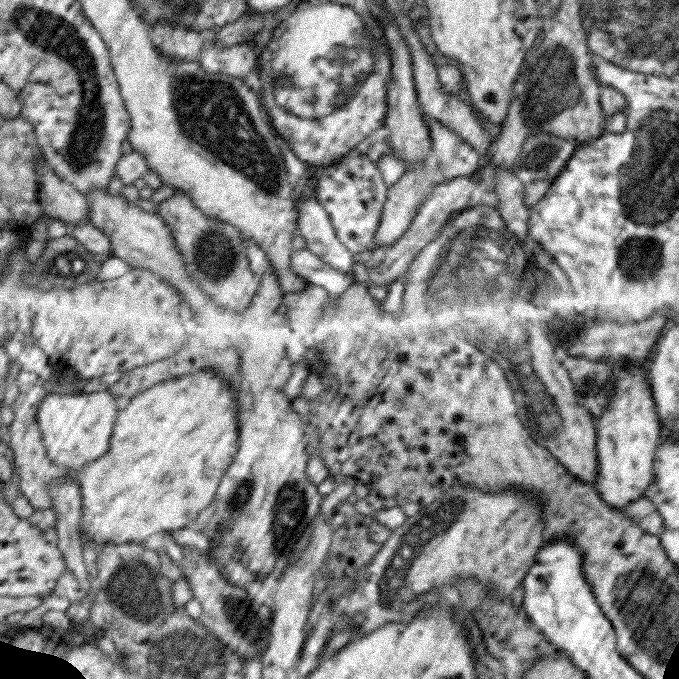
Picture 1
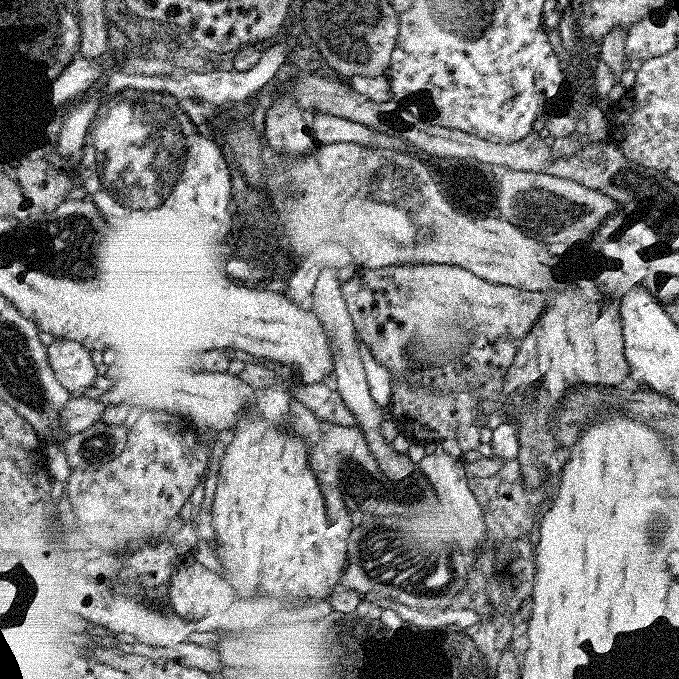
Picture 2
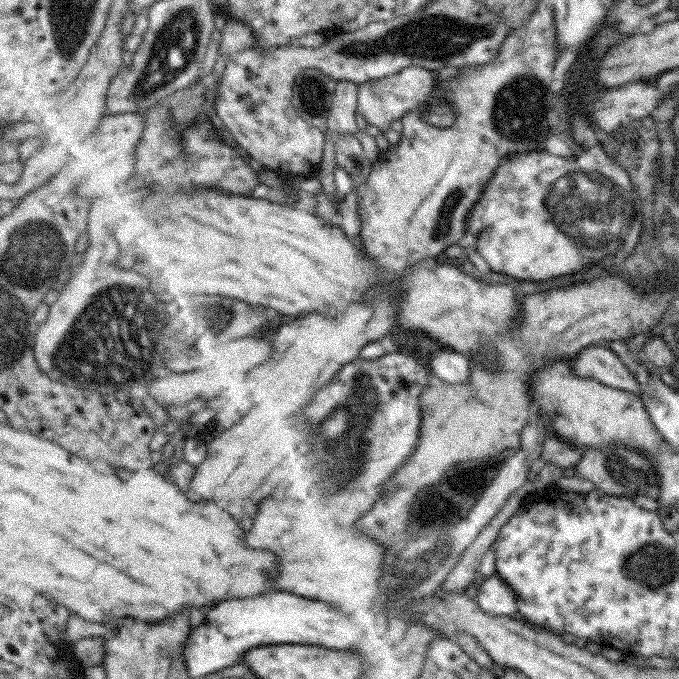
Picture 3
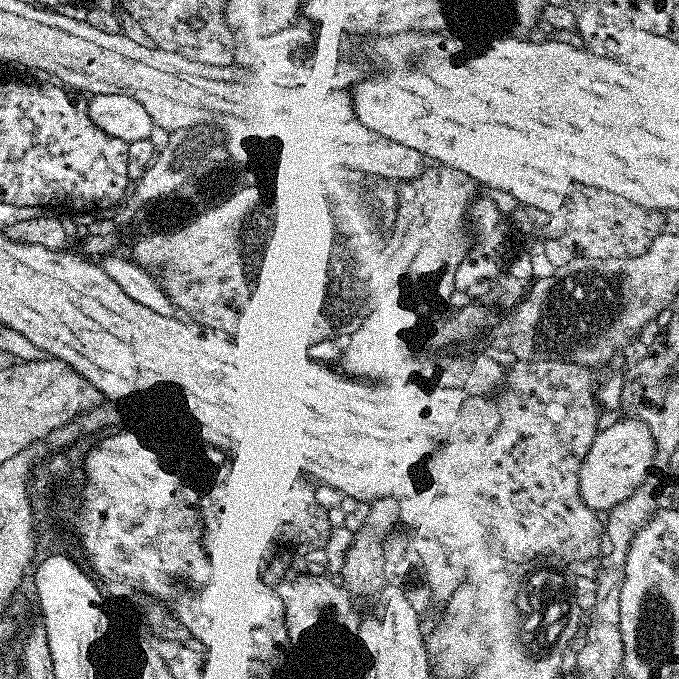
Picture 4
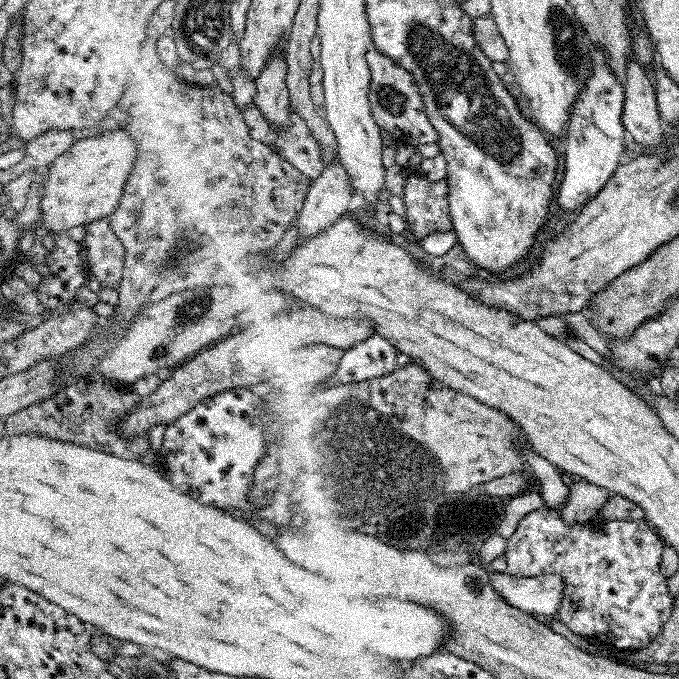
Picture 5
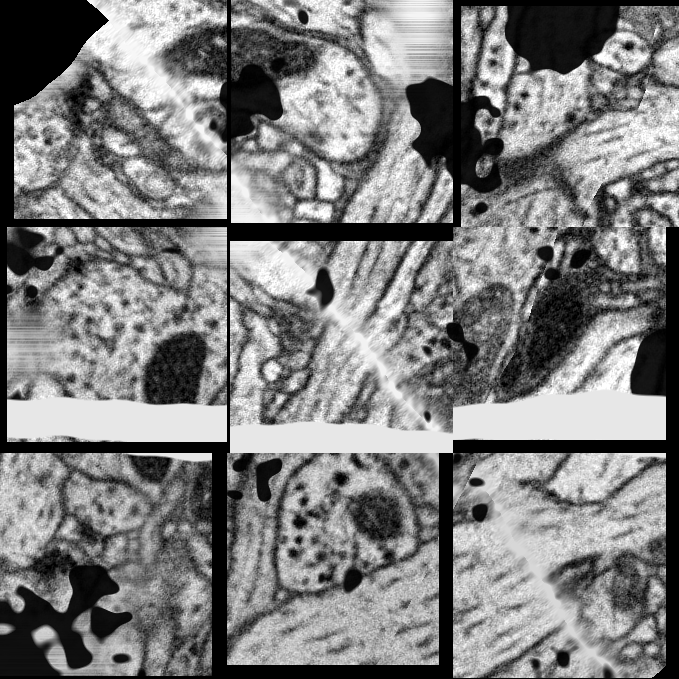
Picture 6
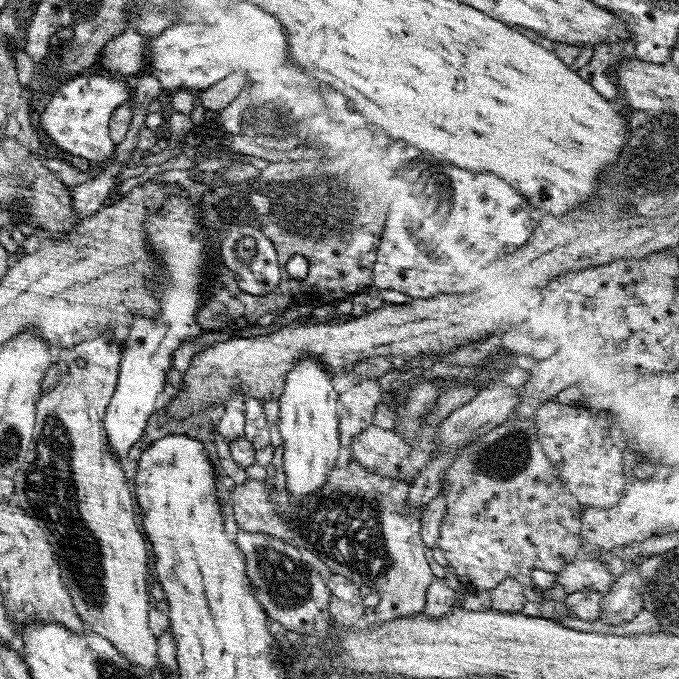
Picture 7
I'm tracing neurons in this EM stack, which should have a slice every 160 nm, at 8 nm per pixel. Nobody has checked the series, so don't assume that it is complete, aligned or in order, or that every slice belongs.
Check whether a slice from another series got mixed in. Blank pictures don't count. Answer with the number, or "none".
none

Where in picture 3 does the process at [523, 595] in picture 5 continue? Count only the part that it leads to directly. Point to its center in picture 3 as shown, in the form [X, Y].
[496, 599]

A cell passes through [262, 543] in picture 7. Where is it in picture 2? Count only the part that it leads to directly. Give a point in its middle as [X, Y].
[73, 364]

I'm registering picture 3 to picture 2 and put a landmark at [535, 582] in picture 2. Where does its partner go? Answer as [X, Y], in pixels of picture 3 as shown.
[35, 446]

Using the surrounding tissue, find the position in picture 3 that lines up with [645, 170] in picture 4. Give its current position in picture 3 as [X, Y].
[48, 475]

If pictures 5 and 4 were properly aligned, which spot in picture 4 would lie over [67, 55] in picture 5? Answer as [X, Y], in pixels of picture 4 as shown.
[678, 580]

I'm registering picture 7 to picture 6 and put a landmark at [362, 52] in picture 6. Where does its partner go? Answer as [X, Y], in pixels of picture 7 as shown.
[123, 485]

